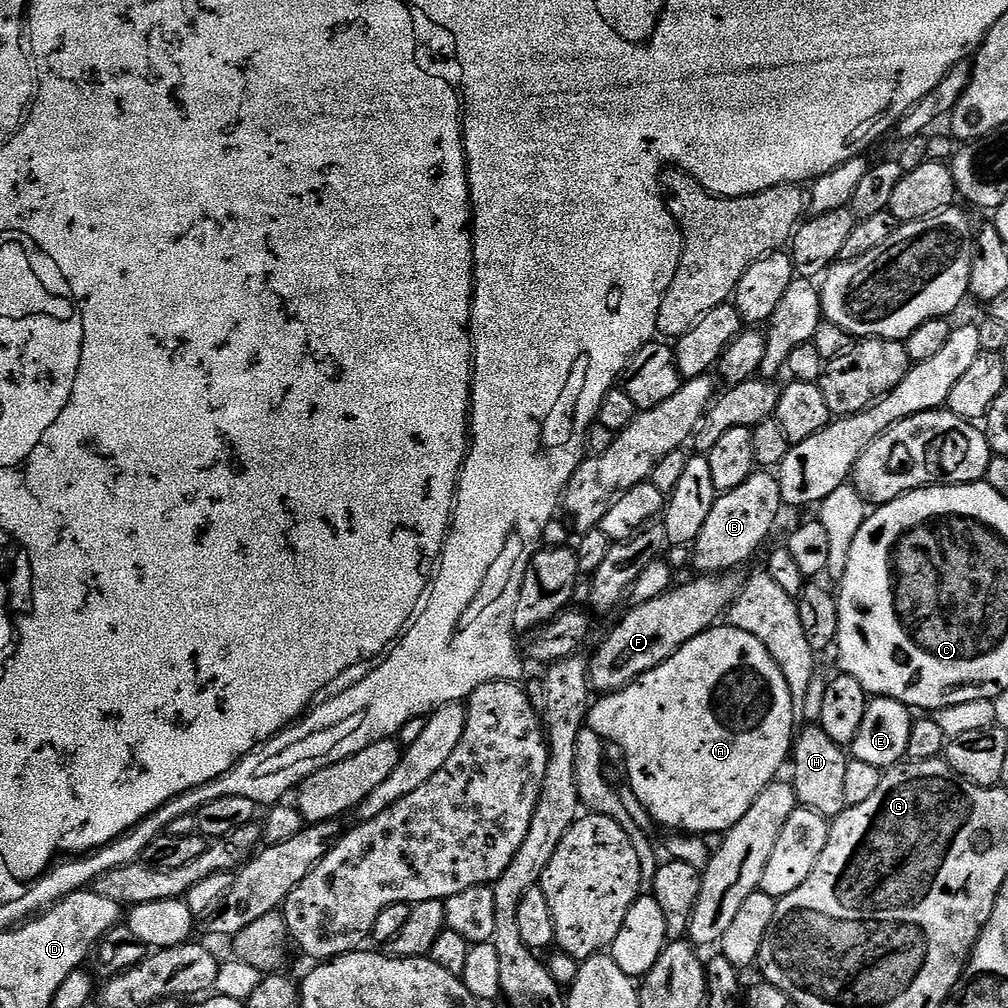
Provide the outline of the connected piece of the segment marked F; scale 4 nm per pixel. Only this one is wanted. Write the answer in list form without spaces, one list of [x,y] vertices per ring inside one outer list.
[[[700,574],[689,584],[673,587],[664,595],[654,598],[651,602],[633,605],[630,612],[613,628],[595,654],[589,659],[589,680],[593,689],[600,694],[616,692],[626,687],[642,673],[649,672],[654,666],[660,665],[672,657],[686,642],[698,638],[698,634],[717,627],[716,620],[725,615],[735,602],[742,587],[742,580],[736,574]]]

